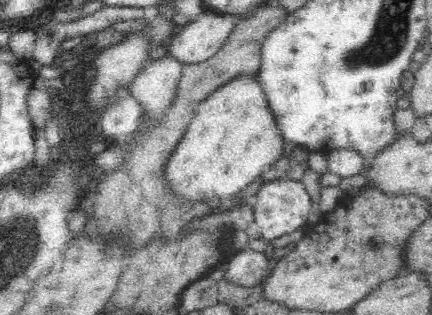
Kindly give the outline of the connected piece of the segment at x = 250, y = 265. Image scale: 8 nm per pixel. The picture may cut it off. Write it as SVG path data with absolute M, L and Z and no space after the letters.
M250 248L241 249L231 256L231 260L225 265L224 279L237 286L252 287L266 276L267 266L269 258L264 253Z

